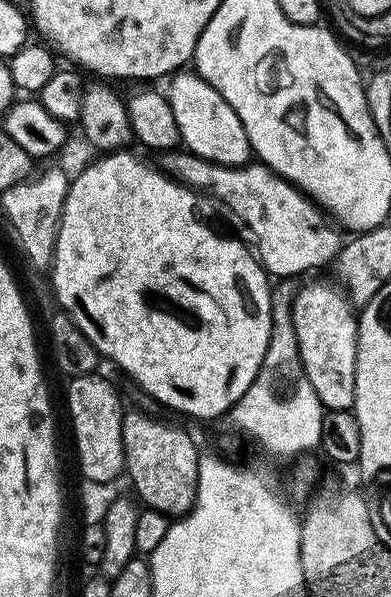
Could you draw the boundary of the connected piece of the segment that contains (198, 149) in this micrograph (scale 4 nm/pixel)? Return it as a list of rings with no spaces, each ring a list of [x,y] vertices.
[[[177,72],[168,79],[167,97],[171,112],[175,112],[175,124],[181,133],[184,149],[190,154],[198,154],[208,162],[218,162],[224,166],[243,166],[250,161],[251,151],[247,132],[235,116],[231,104],[211,88],[200,74],[196,72]]]

